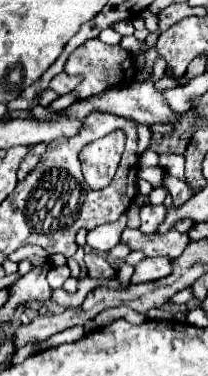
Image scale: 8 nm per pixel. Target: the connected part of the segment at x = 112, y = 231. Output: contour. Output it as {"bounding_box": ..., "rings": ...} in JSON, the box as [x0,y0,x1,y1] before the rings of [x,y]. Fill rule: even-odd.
{"bounding_box":[86,213,127,252],"rings":[[[123,213],[117,222],[107,223],[88,232],[86,243],[101,252],[109,252],[121,238],[123,230],[127,227],[126,213]]]}

